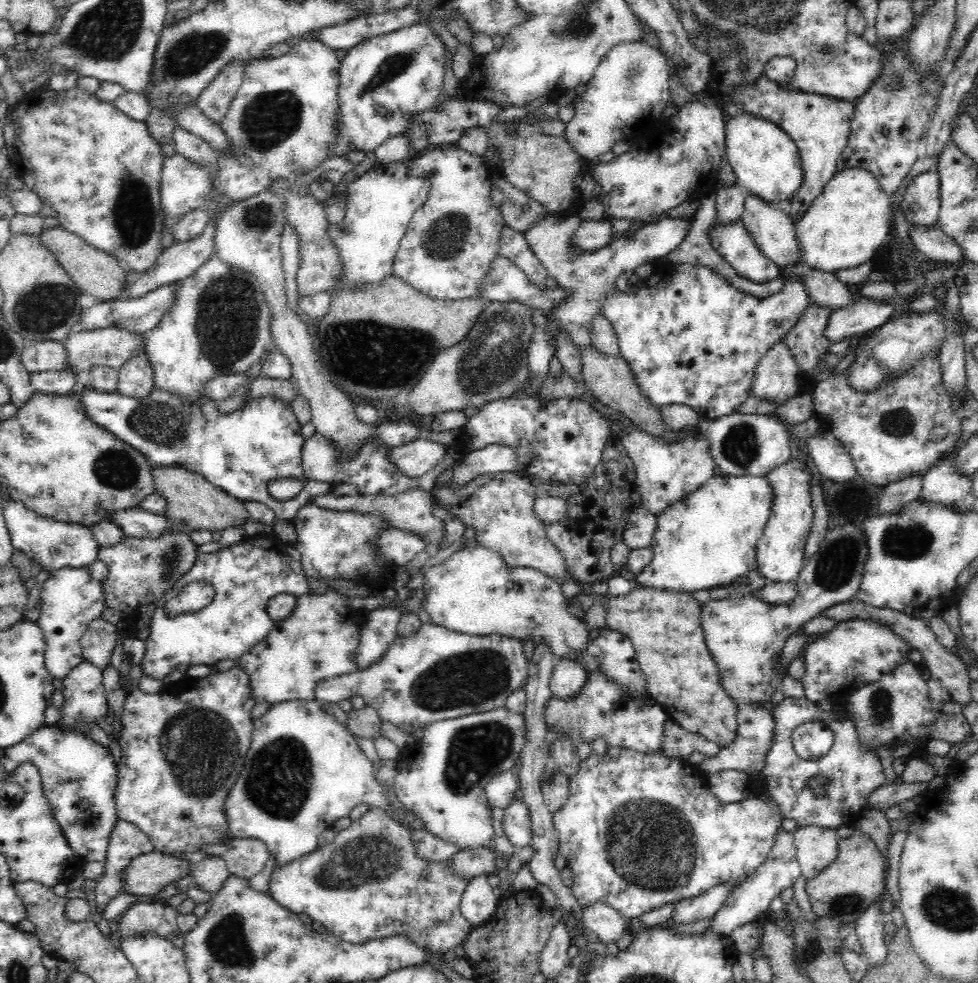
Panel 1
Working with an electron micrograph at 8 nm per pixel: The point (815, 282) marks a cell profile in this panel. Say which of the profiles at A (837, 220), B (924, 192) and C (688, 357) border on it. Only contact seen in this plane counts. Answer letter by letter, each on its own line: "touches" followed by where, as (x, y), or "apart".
A: touches (815, 268)
B: apart
C: touches (803, 283)

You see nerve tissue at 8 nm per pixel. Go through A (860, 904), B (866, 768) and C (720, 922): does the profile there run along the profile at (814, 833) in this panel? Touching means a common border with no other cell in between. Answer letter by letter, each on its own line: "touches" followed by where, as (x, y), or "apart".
A: touches (828, 863)
B: touches (817, 825)
C: touches (795, 853)

